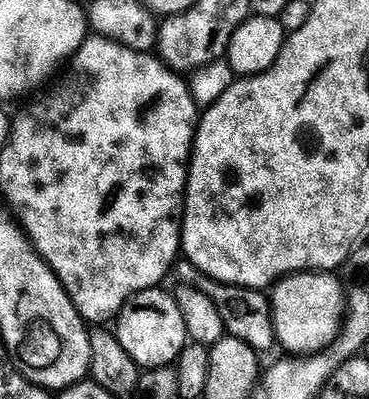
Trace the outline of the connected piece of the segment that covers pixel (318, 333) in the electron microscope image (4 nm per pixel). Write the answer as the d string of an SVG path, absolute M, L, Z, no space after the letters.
M333 272L290 274L272 287L271 305L273 332L279 346L293 356L312 356L326 350L340 334L347 317L347 290Z

